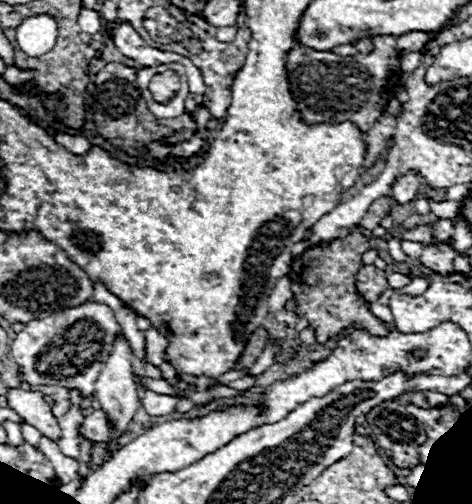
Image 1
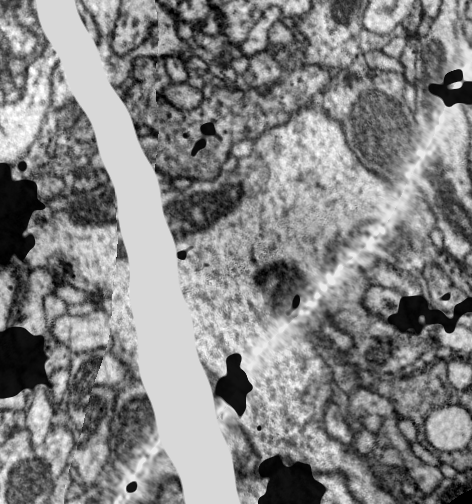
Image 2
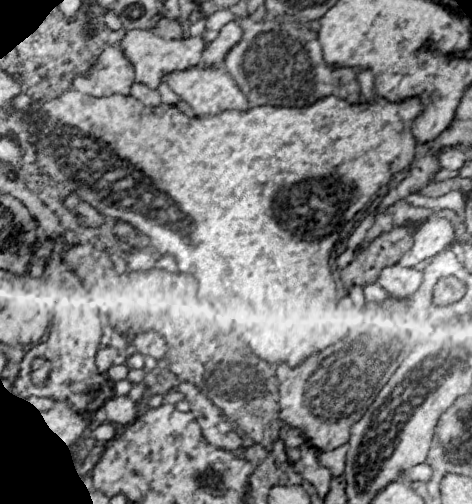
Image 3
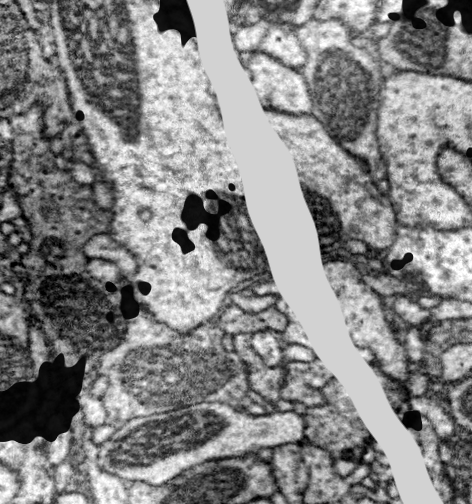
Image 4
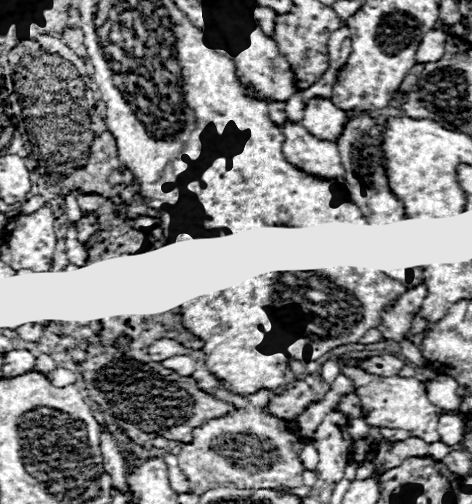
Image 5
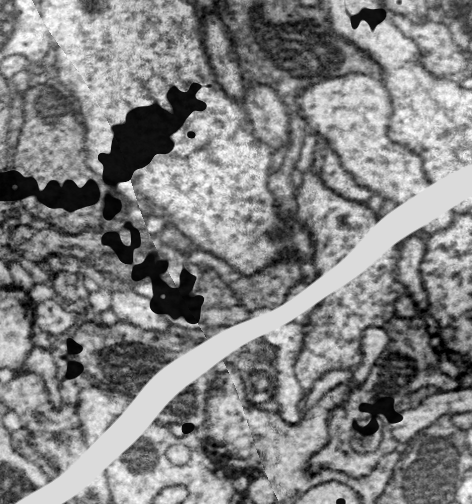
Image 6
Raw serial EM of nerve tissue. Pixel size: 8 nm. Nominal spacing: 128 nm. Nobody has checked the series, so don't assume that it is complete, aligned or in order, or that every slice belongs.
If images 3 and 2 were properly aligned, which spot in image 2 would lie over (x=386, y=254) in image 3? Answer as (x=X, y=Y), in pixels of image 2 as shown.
(x=367, y=301)

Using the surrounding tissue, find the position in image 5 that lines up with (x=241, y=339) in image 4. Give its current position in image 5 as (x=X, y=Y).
(x=312, y=416)

